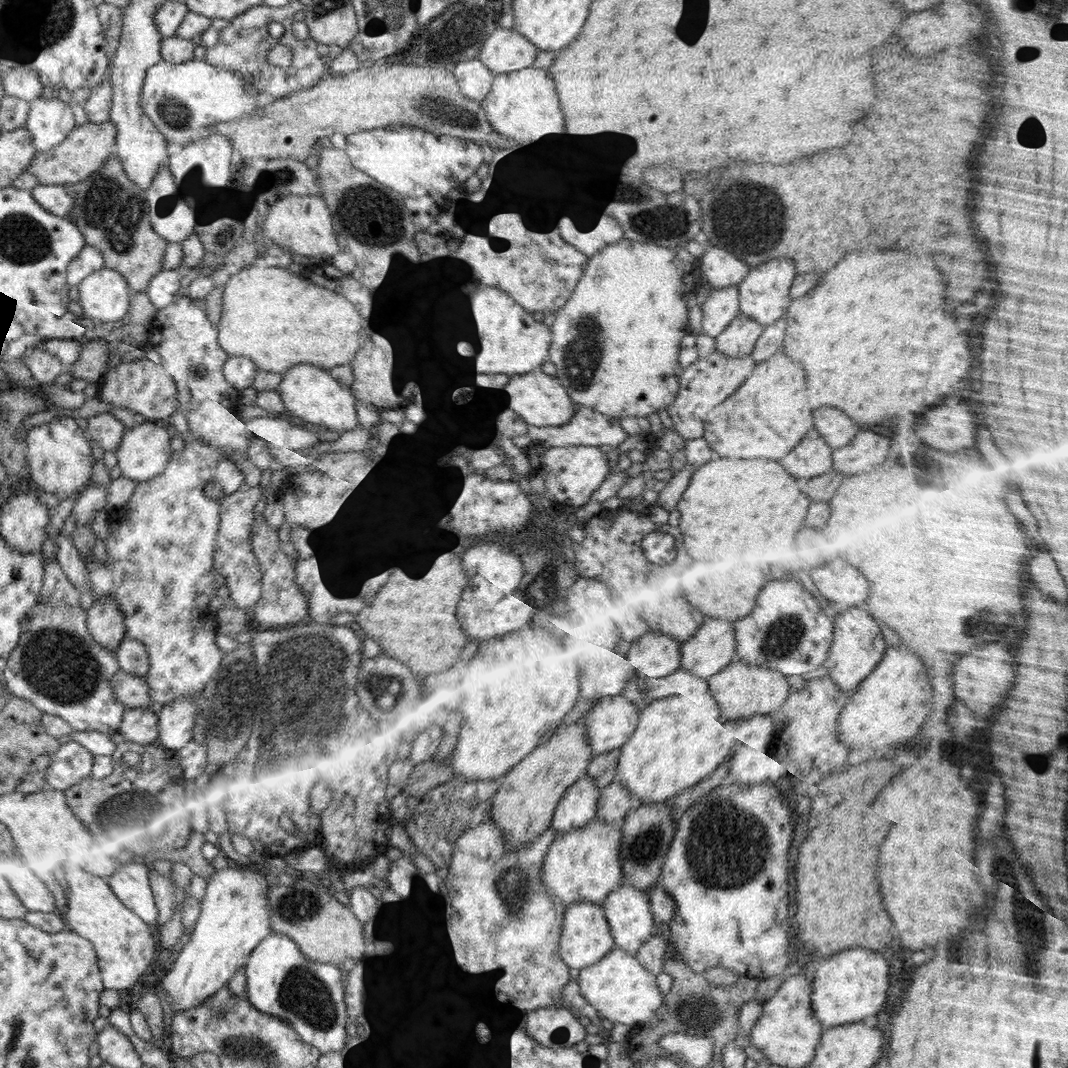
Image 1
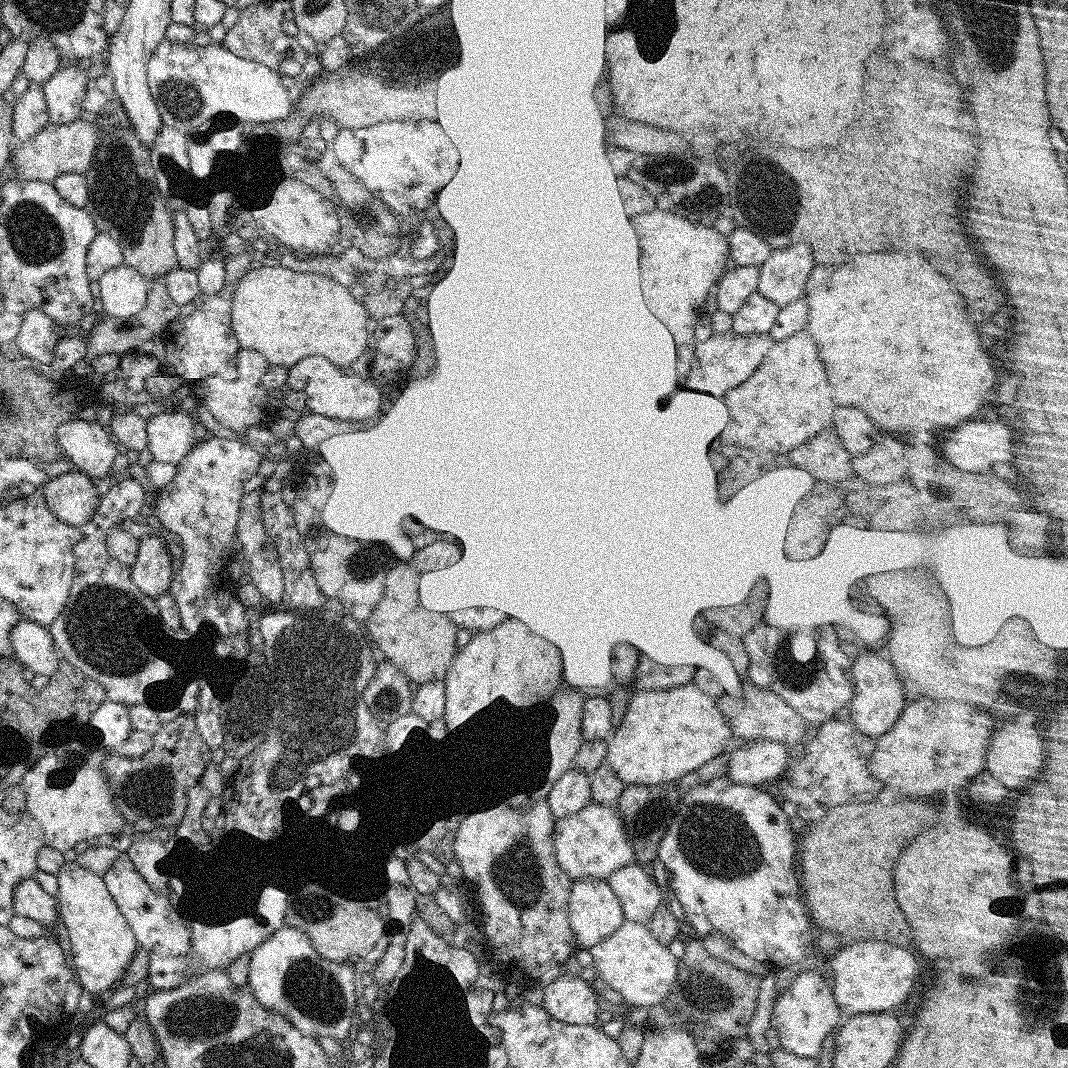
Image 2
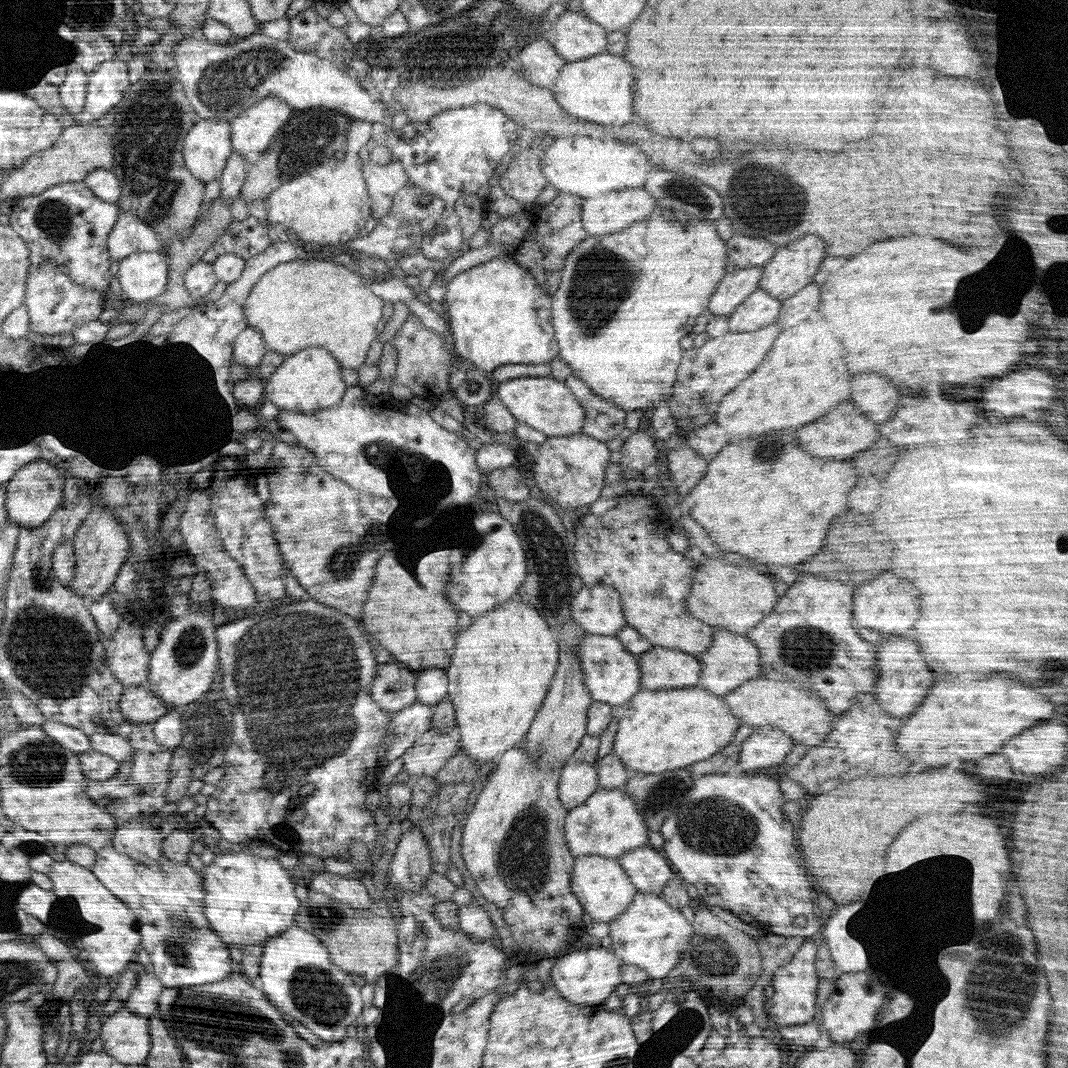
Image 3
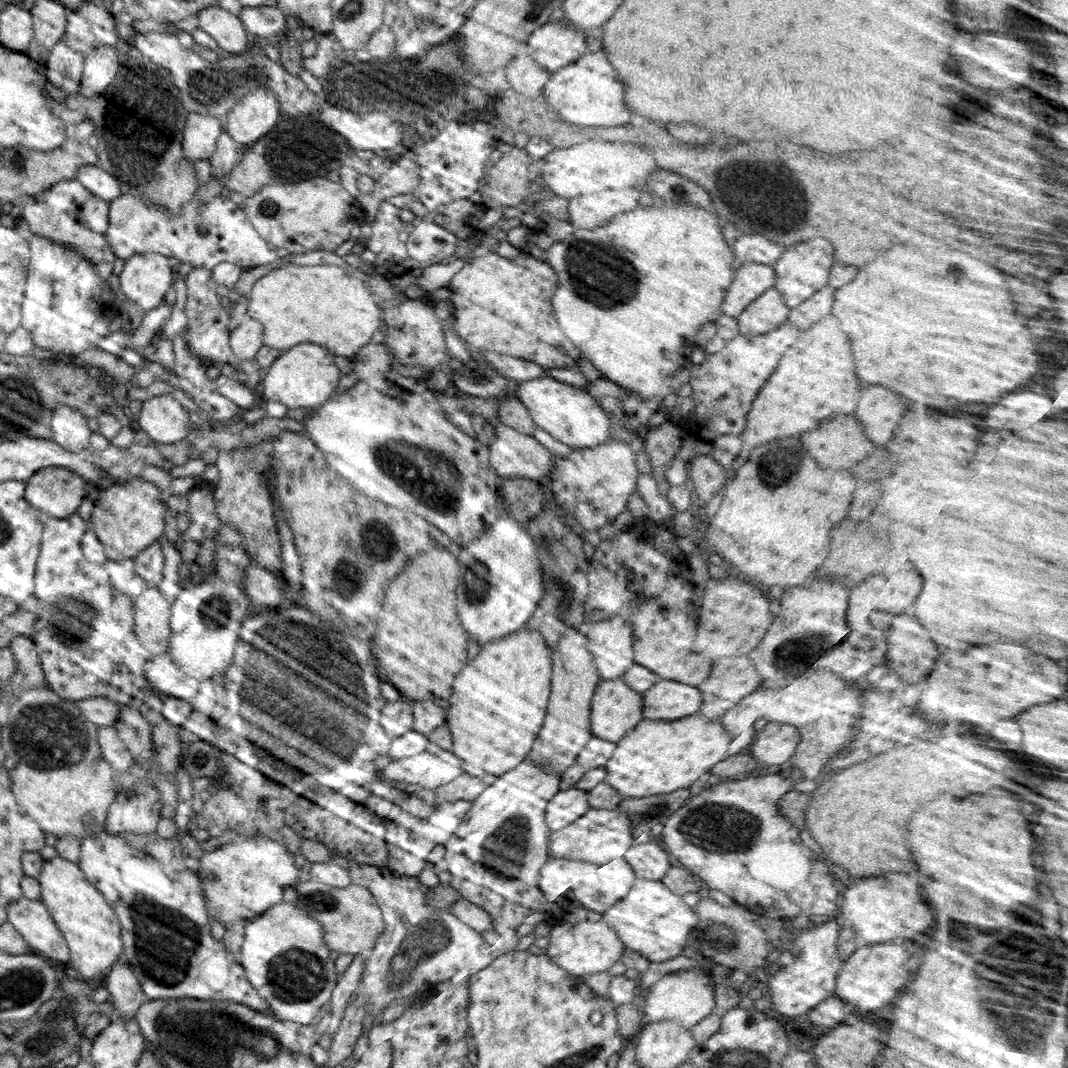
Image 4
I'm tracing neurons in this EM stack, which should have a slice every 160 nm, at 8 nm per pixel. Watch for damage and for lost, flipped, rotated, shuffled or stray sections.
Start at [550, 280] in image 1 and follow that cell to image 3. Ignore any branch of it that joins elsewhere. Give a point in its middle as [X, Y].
[544, 235]

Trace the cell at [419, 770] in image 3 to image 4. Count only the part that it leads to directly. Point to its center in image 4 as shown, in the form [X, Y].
[431, 769]

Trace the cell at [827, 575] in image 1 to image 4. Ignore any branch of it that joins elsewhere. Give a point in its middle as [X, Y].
[894, 586]

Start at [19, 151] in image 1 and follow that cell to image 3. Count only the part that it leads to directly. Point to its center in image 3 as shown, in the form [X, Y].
[73, 90]

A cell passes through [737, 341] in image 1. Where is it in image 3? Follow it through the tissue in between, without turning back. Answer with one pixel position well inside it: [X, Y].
[758, 312]

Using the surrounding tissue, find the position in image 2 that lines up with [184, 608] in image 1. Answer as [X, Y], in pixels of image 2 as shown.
[213, 584]

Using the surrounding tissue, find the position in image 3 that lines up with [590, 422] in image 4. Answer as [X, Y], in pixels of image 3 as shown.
[578, 414]

